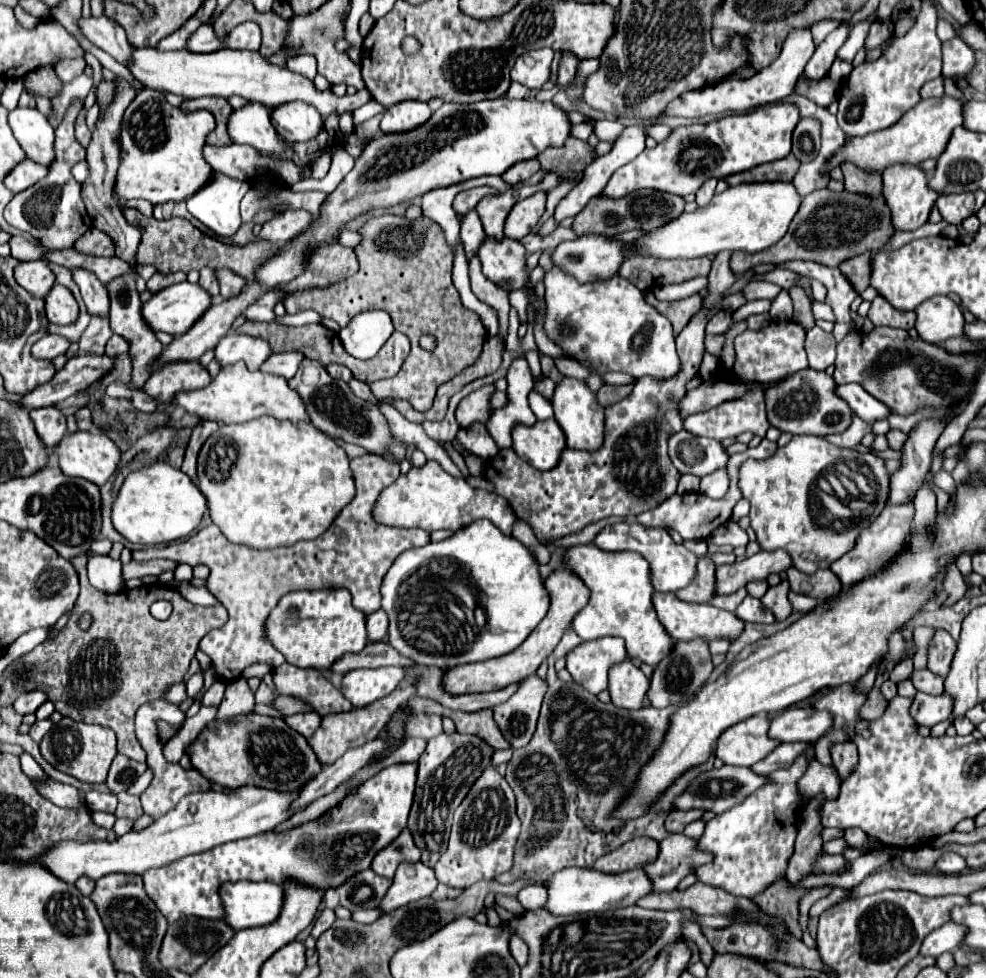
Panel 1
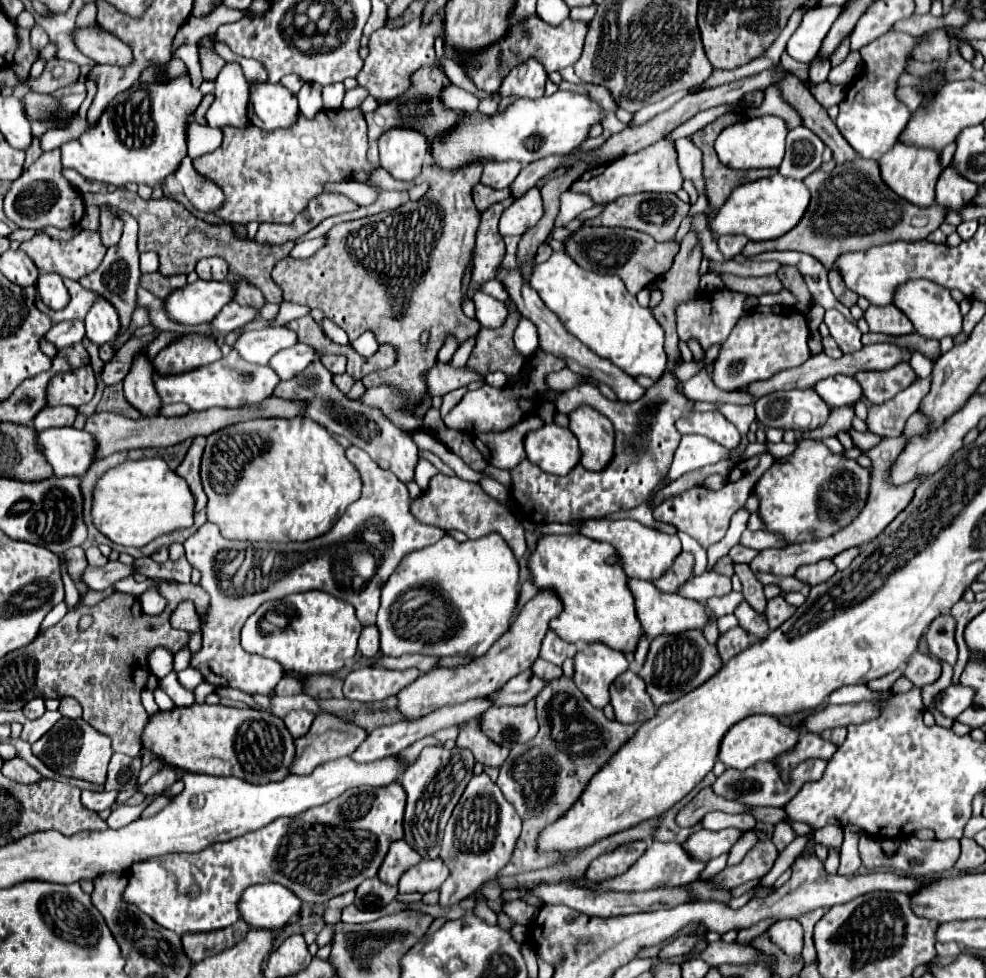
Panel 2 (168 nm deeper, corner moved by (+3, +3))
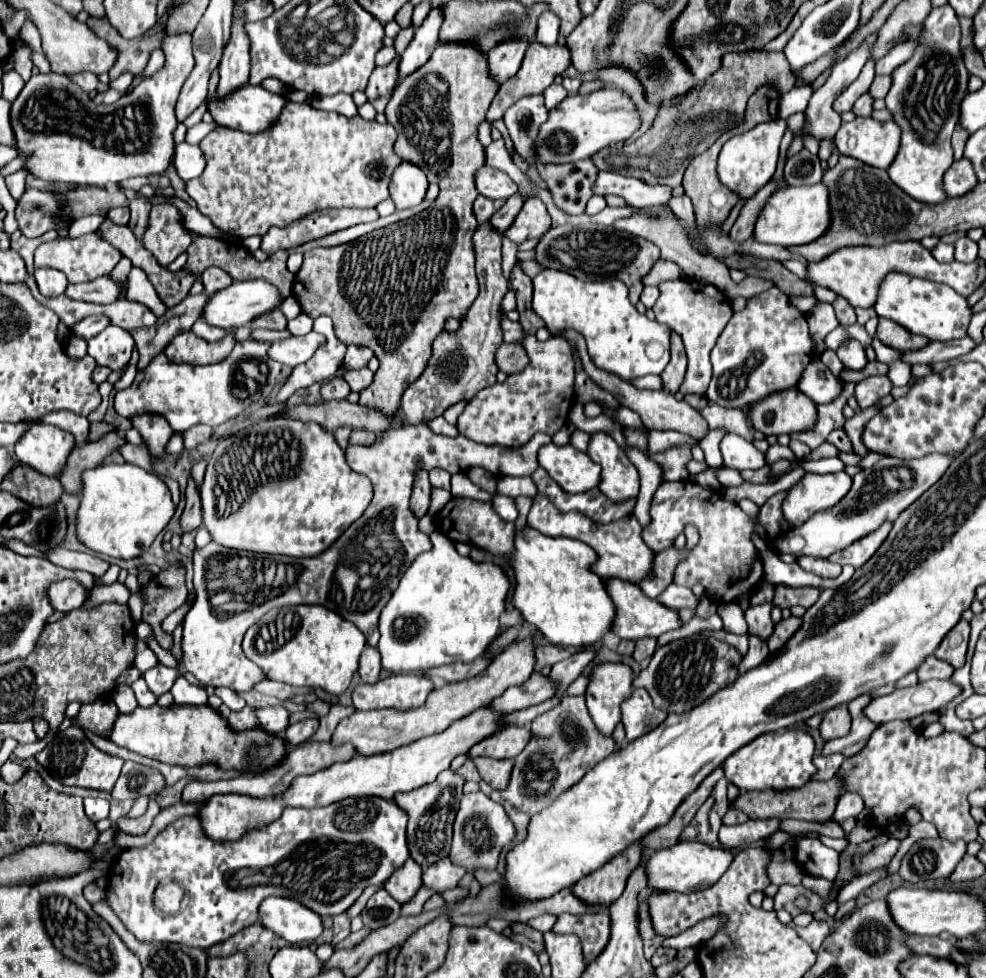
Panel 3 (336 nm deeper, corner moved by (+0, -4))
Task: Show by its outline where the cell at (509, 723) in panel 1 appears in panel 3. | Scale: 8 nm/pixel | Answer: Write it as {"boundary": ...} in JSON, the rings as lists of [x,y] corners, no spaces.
{"boundary":[[[509,726],[499,730],[499,734],[491,734],[491,738],[483,738],[469,750],[469,758],[489,756],[489,758],[515,758],[527,742],[531,742],[535,734],[527,726]]]}

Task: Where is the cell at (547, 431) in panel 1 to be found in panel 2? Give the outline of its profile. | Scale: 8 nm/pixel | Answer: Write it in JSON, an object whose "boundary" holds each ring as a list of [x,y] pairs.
{"boundary":[[[554,423],[552,425],[544,425],[542,429],[530,431],[526,435],[524,447],[526,447],[526,453],[528,453],[528,461],[536,463],[542,471],[554,473],[554,475],[568,475],[580,463],[580,457],[582,457],[578,441],[574,439],[572,431],[564,429],[564,427],[558,427]]]}

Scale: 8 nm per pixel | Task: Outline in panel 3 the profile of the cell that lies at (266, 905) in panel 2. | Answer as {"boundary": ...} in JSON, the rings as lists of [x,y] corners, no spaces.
{"boundary":[[[289,898],[263,900],[259,906],[259,922],[289,944],[309,944],[323,930],[319,914]]]}

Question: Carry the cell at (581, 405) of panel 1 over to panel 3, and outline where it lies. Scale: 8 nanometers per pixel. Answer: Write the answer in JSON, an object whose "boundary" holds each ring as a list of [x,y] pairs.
{"boundary":[[[605,432],[591,434],[587,454],[589,458],[593,458],[593,462],[597,462],[603,468],[599,490],[611,502],[623,502],[639,494],[637,468],[629,462],[625,452],[617,446],[617,442],[609,434]]]}

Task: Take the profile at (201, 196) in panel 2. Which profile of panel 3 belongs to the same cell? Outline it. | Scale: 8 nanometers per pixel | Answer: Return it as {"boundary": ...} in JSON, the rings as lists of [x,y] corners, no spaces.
{"boundary":[[[187,142],[175,146],[175,160],[173,160],[177,174],[181,180],[191,180],[193,176],[199,176],[205,168],[205,158],[199,146],[191,146]]]}

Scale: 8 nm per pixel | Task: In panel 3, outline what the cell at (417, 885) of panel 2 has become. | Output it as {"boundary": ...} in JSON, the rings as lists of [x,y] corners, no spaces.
{"boundary":[[[443,858],[431,864],[423,872],[423,886],[431,888],[433,892],[443,892],[443,890],[455,888],[463,876],[465,876],[465,868],[451,864],[449,858]]]}

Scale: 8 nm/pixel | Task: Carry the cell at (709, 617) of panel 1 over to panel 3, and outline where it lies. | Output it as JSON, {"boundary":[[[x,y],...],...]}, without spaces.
{"boundary":[[[613,578],[613,580],[607,580],[607,590],[611,592],[611,598],[615,600],[615,606],[617,606],[617,616],[613,620],[615,622],[613,632],[619,638],[627,638],[627,640],[639,640],[639,638],[649,638],[649,636],[659,638],[661,634],[683,626],[683,622],[679,622],[677,610],[671,610],[663,606],[661,602],[647,598],[643,590],[639,590],[639,586],[633,582],[623,582],[619,578]]]}

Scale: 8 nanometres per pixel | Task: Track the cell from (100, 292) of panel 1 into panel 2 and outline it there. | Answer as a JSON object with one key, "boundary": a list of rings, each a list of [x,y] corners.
{"boundary":[[[100,299],[100,303],[94,303],[86,315],[86,339],[102,347],[114,341],[118,333],[120,333],[120,317],[116,309],[108,301]]]}

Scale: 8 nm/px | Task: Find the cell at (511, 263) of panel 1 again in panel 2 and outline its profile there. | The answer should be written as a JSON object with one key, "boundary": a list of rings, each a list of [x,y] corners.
{"boundary":[[[500,267],[498,279],[506,285],[506,291],[508,291],[510,299],[514,301],[514,305],[518,307],[518,311],[520,311],[524,317],[528,317],[528,319],[538,327],[540,347],[542,347],[544,351],[548,351],[548,353],[564,359],[566,365],[568,365],[568,369],[572,369],[572,371],[576,371],[576,373],[580,373],[580,375],[582,375],[582,373],[584,373],[584,375],[592,375],[592,379],[602,381],[602,383],[608,383],[608,385],[616,391],[616,395],[618,395],[620,401],[636,401],[636,399],[642,399],[642,397],[644,397],[644,391],[646,391],[646,389],[644,389],[642,385],[638,385],[638,381],[636,381],[634,377],[626,375],[626,373],[620,371],[616,365],[608,363],[606,359],[600,359],[596,353],[592,353],[588,347],[584,347],[574,335],[570,335],[570,333],[564,329],[562,321],[542,303],[542,299],[536,295],[536,291],[532,291],[532,287],[528,287],[528,283],[520,281],[520,271],[518,271],[518,269],[506,271],[506,269]]]}

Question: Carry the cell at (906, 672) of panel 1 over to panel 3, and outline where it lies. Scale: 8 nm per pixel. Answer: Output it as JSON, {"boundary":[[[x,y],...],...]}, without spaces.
{"boundary":[[[863,694],[863,696],[849,702],[849,712],[851,712],[851,718],[853,718],[851,732],[847,736],[843,736],[843,738],[835,738],[835,740],[825,742],[825,746],[823,746],[823,750],[819,754],[843,754],[845,758],[849,758],[849,756],[857,754],[865,746],[869,734],[877,728],[877,724],[863,718],[863,712],[861,712],[869,702],[871,702],[869,694]]]}

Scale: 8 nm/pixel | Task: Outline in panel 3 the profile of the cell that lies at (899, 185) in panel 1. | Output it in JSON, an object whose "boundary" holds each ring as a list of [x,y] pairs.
{"boundary":[[[951,4],[933,8],[925,20],[921,46],[913,58],[893,72],[893,86],[885,98],[895,122],[901,126],[901,146],[889,166],[889,178],[911,198],[923,204],[945,200],[943,174],[953,164],[951,134],[959,120],[959,104],[967,94],[969,72],[959,48],[959,22]]]}

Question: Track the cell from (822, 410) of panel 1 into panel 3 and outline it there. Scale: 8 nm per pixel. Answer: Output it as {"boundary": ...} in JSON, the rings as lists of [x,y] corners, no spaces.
{"boundary":[[[799,388],[781,390],[753,404],[751,422],[765,436],[807,432],[817,424],[817,406]]]}

